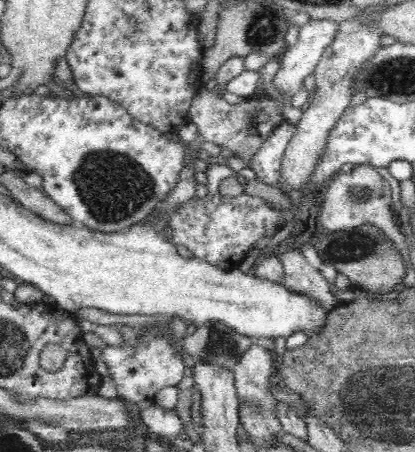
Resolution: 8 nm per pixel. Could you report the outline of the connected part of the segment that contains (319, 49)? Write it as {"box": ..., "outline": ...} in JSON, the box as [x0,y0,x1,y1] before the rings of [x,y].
{"box":[272,19,340,96],"outline":[[[310,19],[305,26],[302,26],[297,43],[292,47],[288,46],[284,54],[278,57],[279,70],[275,73],[272,81],[274,89],[280,91],[282,95],[290,94],[291,96],[301,91],[305,79],[314,74],[316,64],[320,61],[325,46],[333,40],[333,34],[339,25],[340,23],[335,23],[332,20]]]}

